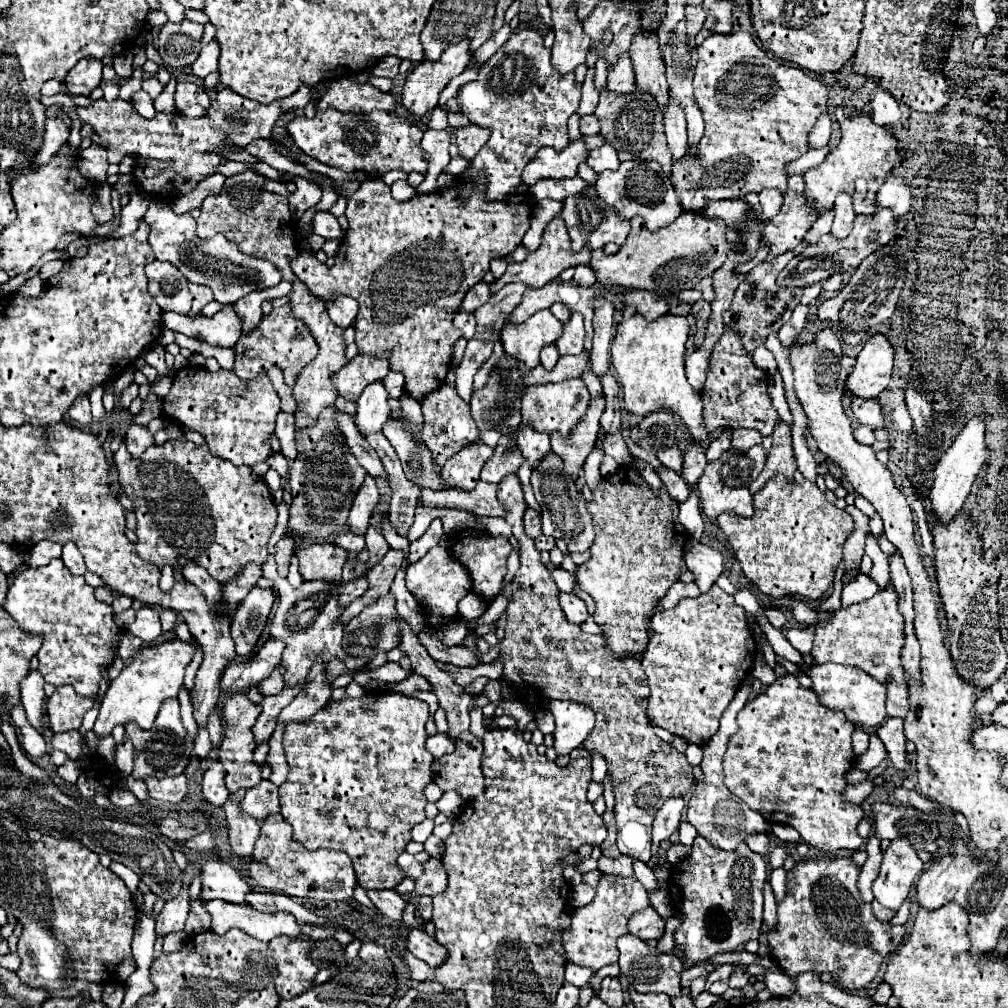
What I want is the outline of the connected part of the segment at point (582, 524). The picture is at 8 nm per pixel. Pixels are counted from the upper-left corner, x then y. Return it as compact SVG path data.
M549 450L543 460L533 468L531 474L531 486L535 500L541 504L541 516L543 516L543 534L553 536L557 540L565 540L569 552L585 552L591 548L595 540L595 530L593 530L593 516L589 514L585 506L583 494L577 492L575 482L563 468L563 460Z

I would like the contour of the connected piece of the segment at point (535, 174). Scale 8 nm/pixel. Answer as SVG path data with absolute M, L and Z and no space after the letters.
M583 138L577 142L571 142L565 150L557 152L553 148L541 148L537 152L537 158L525 166L525 172L521 176L523 184L533 186L543 178L573 178L577 174L577 168L581 162L589 158L589 150L585 148Z

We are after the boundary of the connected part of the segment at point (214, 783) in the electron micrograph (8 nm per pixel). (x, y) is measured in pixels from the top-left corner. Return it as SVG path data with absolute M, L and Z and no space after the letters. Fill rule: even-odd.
M217 760L211 762L211 766L207 768L201 786L203 786L201 790L203 800L213 806L223 806L225 800L229 798L229 790L225 788L225 782L223 782L223 768L221 764L217 764Z

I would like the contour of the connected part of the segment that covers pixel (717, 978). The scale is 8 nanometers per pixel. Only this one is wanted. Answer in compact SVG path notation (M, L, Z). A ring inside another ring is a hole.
M732 964L717 967L708 977L705 991L721 996L729 988L729 977L733 970Z

